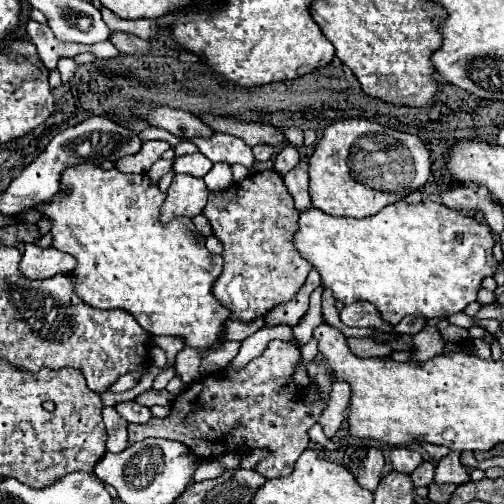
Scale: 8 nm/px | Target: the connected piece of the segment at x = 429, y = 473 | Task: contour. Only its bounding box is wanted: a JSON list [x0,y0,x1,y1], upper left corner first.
[410,461,434,487]

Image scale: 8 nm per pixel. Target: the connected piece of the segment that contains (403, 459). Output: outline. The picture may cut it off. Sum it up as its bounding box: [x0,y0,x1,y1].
[390,449,424,475]

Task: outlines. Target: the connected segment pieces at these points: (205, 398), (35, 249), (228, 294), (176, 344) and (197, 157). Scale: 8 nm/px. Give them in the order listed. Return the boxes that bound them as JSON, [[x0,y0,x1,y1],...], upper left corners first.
[[128,339,324,479],[20,245,76,279],[204,171,312,323],[154,337,186,365],[172,153,212,177]]

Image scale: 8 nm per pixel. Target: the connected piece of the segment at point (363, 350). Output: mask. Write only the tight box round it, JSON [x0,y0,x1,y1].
[348,339,394,357]

